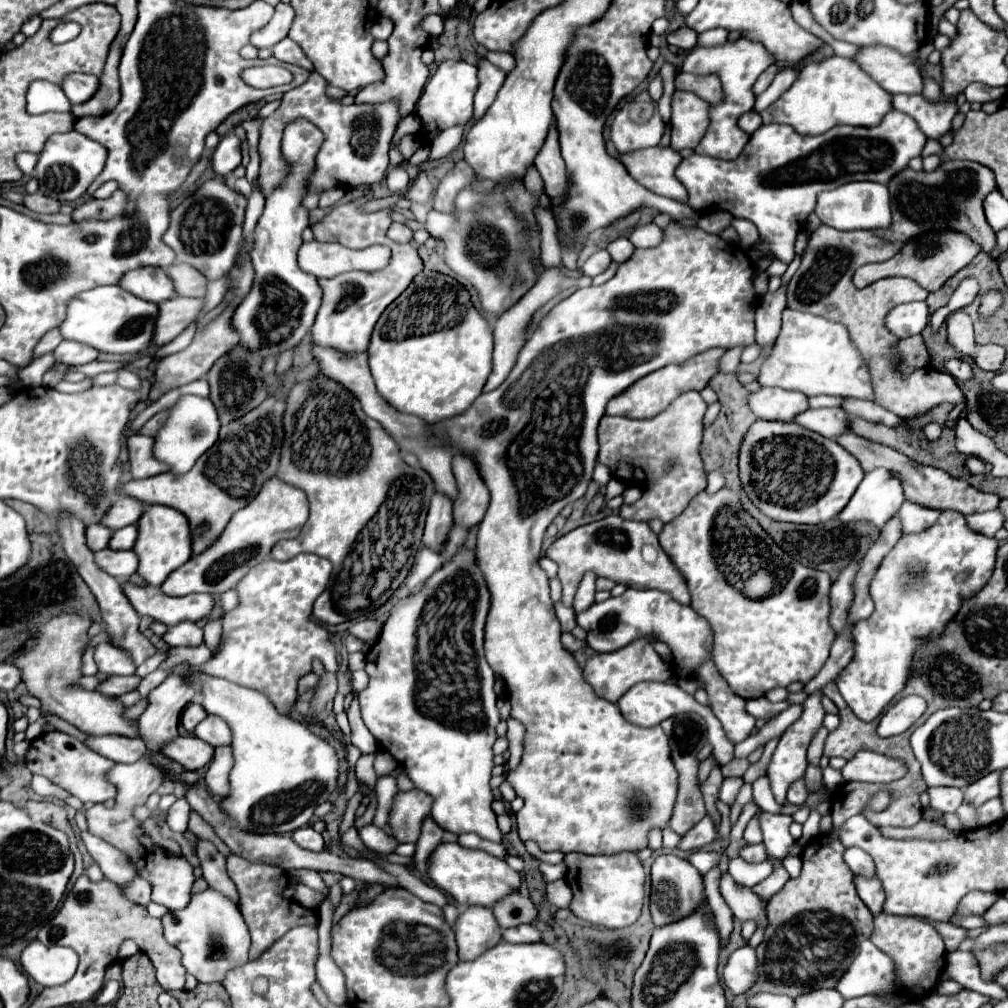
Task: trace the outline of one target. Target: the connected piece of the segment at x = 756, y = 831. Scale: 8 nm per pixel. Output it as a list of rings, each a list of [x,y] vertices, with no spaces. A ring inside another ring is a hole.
[[[750,820],[746,830],[744,830],[744,840],[748,844],[760,844],[762,842],[762,832],[760,832],[760,826],[756,820]]]

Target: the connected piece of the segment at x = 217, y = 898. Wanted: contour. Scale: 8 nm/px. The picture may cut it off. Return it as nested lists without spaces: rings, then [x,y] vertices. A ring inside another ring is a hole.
[[[204,890],[192,896],[190,904],[182,910],[168,912],[162,918],[166,940],[182,952],[182,964],[202,984],[224,982],[228,970],[248,962],[250,934],[240,910],[220,892]]]

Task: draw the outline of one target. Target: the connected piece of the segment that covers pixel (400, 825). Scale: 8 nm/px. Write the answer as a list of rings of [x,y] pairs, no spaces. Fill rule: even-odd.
[[[410,790],[398,792],[394,796],[394,804],[388,816],[388,826],[398,842],[412,842],[416,844],[420,838],[420,826],[424,818],[430,816],[434,798],[424,790]]]

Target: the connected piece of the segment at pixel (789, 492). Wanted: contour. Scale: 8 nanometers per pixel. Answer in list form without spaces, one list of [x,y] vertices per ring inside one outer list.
[[[756,420],[738,454],[740,484],[762,514],[778,522],[822,524],[842,512],[864,472],[858,460],[840,444],[796,422]]]

